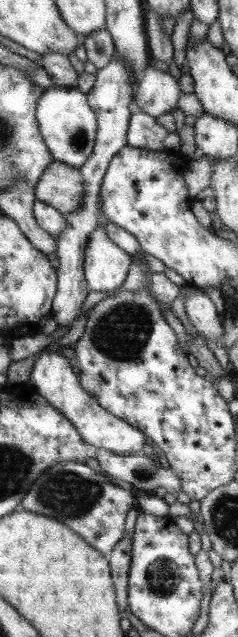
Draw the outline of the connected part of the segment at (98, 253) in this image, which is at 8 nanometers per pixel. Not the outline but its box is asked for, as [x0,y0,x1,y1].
[83,204,132,293]

